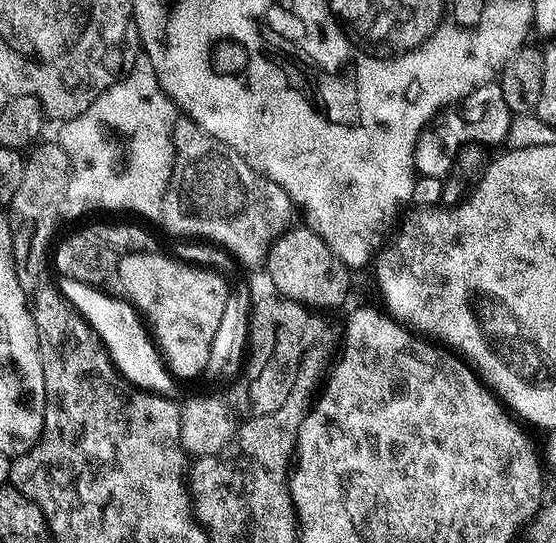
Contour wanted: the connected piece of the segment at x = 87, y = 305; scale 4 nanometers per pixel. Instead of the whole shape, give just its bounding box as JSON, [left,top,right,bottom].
[56,277,177,398]

